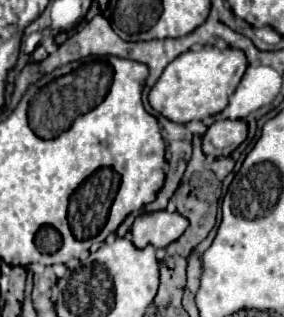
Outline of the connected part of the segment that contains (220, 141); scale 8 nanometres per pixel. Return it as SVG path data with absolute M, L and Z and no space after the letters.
M216 120L202 138L202 150L208 156L228 156L232 154L248 134L248 124L244 120Z

